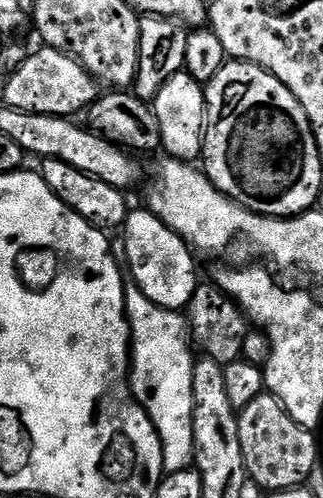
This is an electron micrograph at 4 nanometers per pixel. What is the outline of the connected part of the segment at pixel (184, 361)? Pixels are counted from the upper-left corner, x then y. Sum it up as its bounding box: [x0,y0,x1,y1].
[124,283,194,474]

